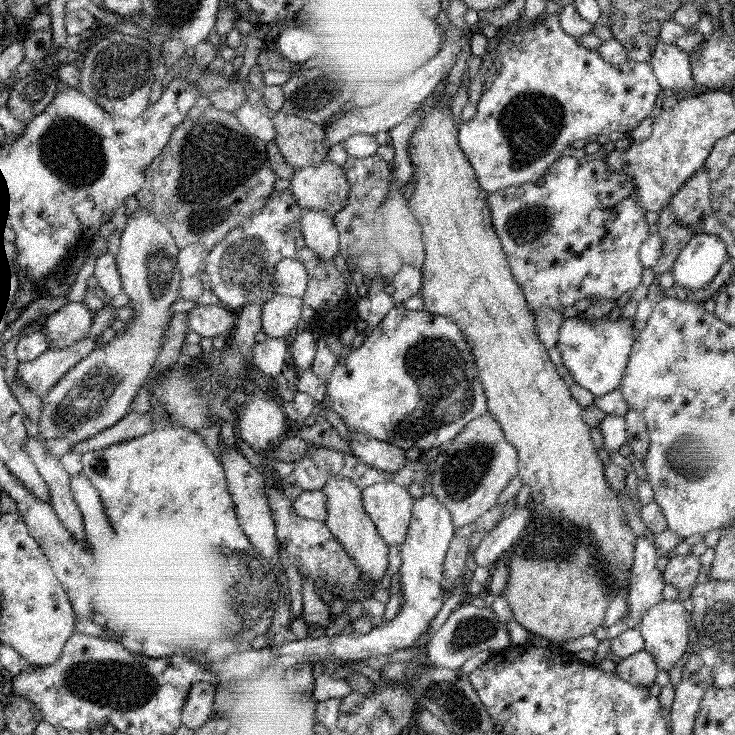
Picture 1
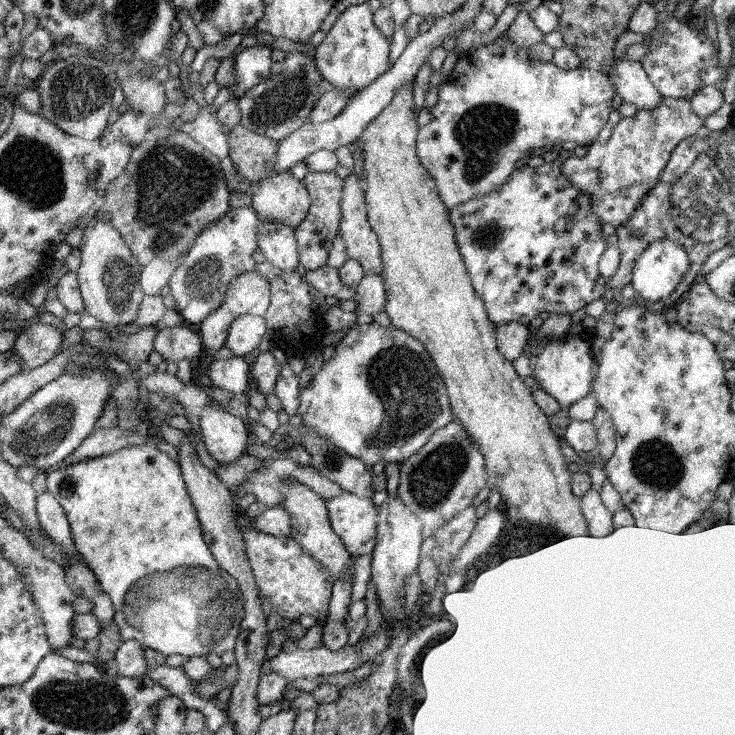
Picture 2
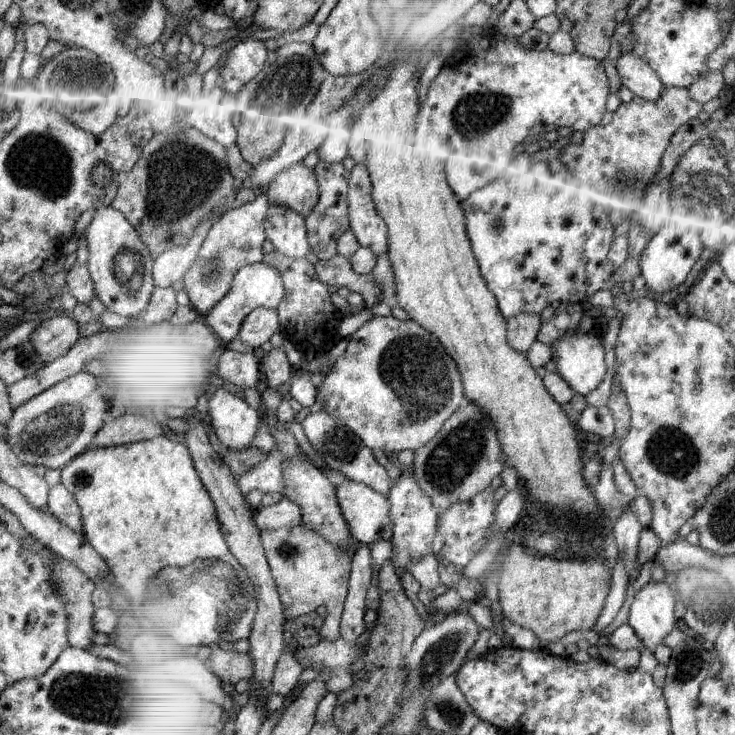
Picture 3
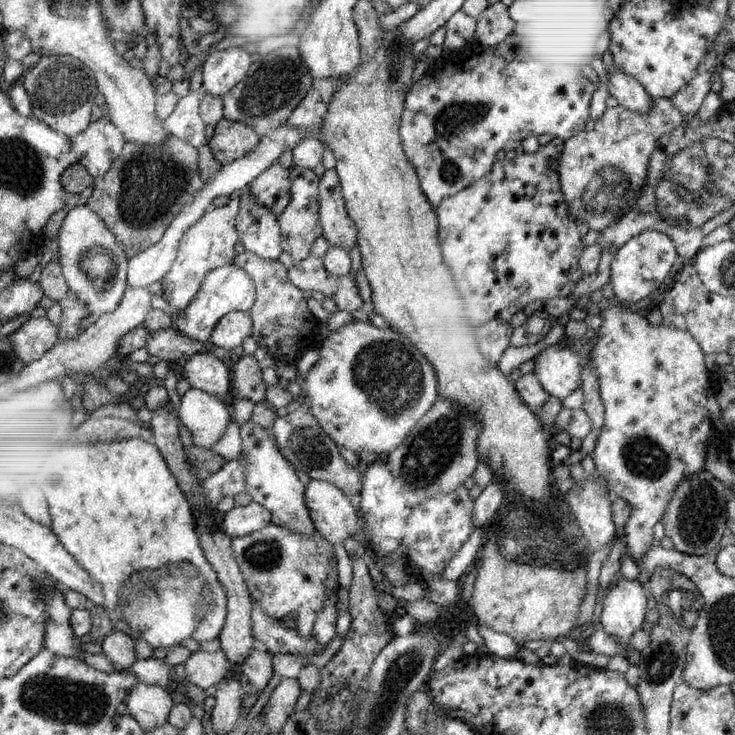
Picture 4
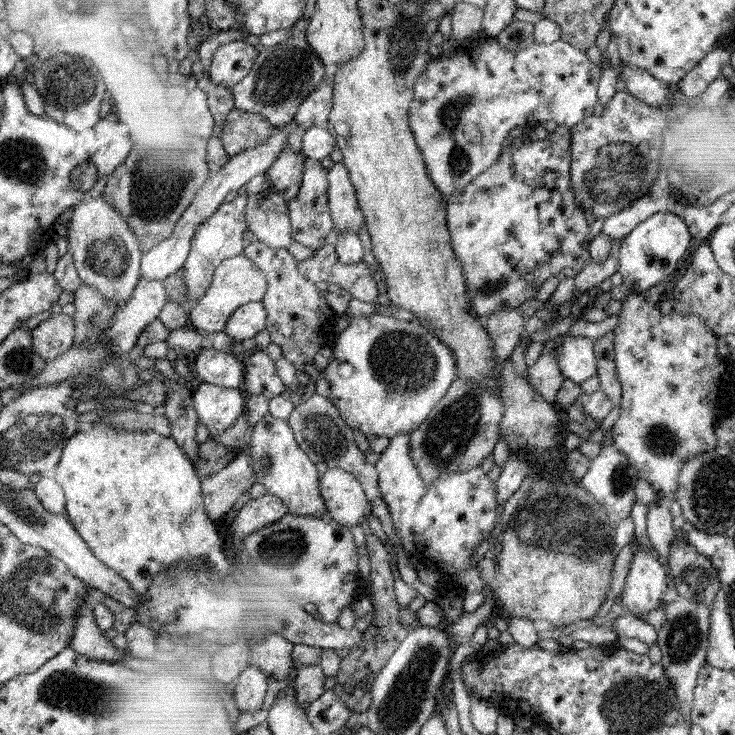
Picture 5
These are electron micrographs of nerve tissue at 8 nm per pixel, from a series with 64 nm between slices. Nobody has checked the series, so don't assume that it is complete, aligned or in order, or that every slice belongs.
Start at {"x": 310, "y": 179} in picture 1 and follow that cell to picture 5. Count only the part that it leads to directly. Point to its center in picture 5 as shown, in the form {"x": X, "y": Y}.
{"x": 286, "y": 174}

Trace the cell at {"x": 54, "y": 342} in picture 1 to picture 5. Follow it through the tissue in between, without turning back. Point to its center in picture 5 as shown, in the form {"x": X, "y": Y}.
{"x": 57, "y": 336}

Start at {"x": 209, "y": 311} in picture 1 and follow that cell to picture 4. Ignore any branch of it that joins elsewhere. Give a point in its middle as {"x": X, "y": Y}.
{"x": 167, "y": 345}

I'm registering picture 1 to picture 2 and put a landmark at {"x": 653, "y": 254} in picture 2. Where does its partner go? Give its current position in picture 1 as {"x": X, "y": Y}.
{"x": 692, "y": 247}

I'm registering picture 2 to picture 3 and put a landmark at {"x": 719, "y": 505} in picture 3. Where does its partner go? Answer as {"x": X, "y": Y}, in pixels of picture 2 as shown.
{"x": 704, "y": 519}

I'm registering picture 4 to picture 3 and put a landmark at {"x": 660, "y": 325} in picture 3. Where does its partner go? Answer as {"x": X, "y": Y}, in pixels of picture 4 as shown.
{"x": 633, "y": 330}

